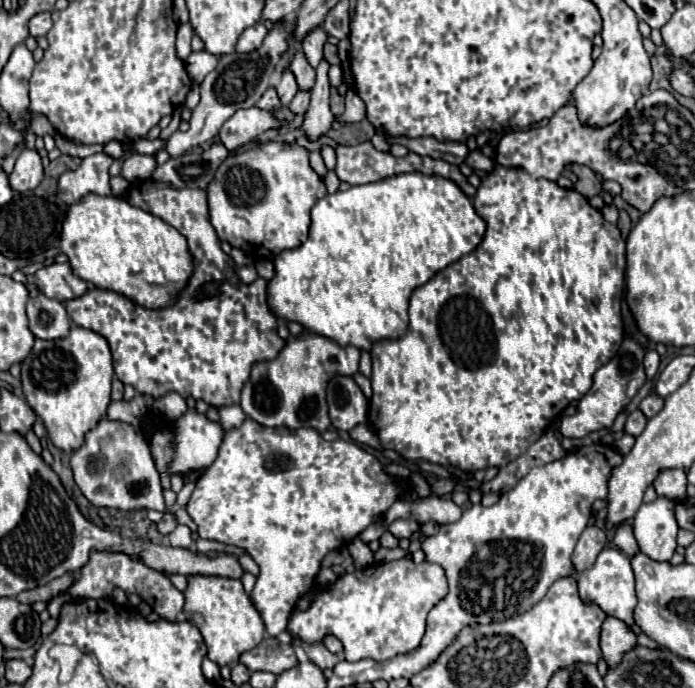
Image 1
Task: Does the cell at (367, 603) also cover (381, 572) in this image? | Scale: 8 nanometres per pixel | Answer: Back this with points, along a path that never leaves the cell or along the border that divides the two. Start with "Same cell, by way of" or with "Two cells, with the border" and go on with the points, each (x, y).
Same cell, by way of (368, 591)

